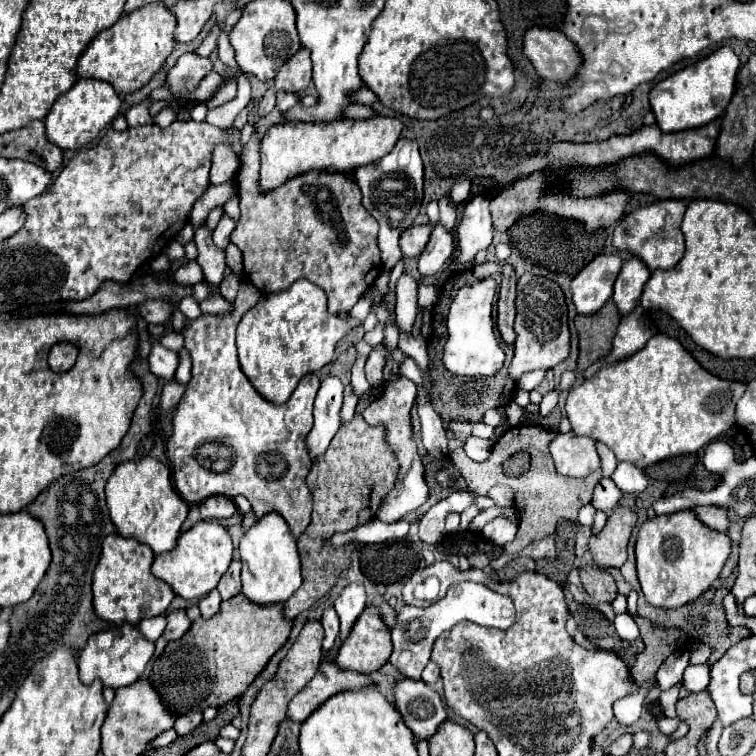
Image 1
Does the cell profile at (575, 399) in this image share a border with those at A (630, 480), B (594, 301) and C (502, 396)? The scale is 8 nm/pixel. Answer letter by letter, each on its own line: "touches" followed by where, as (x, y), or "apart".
A: touches (631, 463)
B: apart
C: apart

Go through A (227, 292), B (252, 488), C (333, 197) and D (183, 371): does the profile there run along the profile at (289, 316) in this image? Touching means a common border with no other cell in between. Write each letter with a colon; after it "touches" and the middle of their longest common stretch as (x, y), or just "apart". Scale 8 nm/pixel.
A: apart
B: touches (246, 375)
C: touches (318, 287)
D: apart

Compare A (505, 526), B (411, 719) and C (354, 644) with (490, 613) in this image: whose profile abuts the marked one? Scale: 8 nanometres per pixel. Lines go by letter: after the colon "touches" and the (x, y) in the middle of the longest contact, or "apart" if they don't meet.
A: apart
B: touches (409, 678)
C: touches (392, 643)

